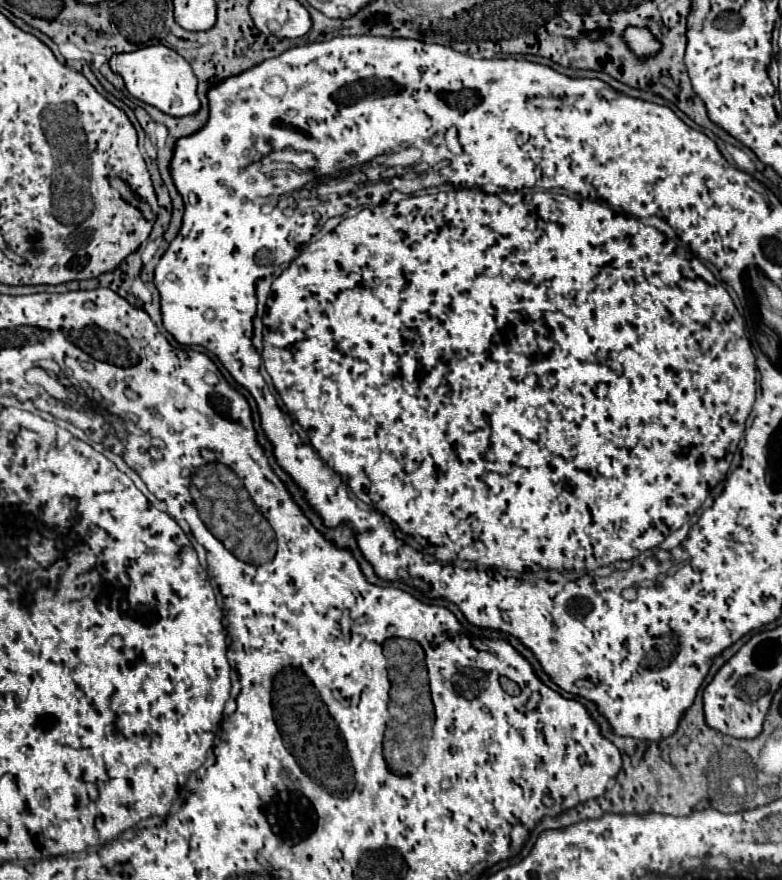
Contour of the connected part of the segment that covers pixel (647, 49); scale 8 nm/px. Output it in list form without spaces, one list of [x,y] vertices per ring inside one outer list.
[[[629,25],[623,31],[623,41],[631,49],[631,53],[641,61],[647,61],[649,57],[655,57],[661,51],[661,41],[651,33],[649,27]]]

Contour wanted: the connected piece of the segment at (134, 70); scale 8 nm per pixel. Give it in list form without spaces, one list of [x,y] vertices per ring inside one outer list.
[[[147,45],[131,53],[117,53],[109,59],[109,65],[115,73],[123,77],[127,91],[135,99],[149,103],[167,115],[183,117],[199,109],[199,99],[195,93],[197,81],[195,81],[195,75],[191,73],[189,63],[179,53],[175,53],[165,45]]]

